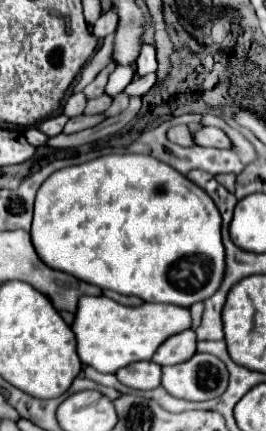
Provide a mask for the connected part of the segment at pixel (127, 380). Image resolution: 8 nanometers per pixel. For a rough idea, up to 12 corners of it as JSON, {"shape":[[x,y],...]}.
{"shape":[[133,362],[117,370],[119,382],[135,390],[161,384],[161,366]]}

